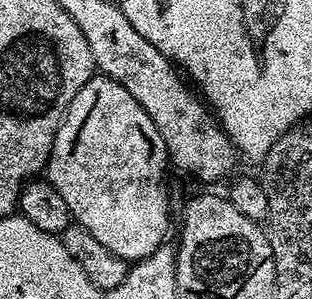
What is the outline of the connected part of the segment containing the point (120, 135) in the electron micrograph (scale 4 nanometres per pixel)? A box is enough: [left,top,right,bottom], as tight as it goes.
[44,73,170,261]

